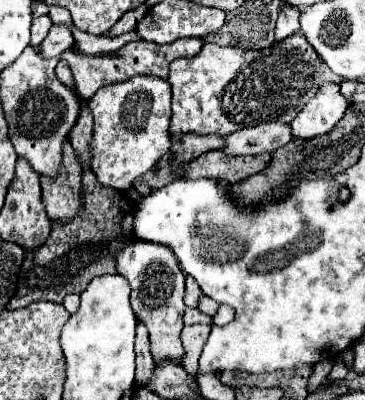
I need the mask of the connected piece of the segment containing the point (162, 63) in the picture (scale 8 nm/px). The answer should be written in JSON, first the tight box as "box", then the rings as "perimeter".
{"box":[61,38,203,98],"perimeter":[[[181,38],[179,42],[173,44],[153,44],[153,42],[129,42],[127,46],[123,46],[117,54],[117,58],[105,58],[101,54],[97,56],[87,56],[83,52],[73,52],[67,50],[67,54],[61,54],[61,60],[65,60],[71,70],[73,70],[73,78],[75,78],[75,86],[77,86],[77,94],[83,98],[91,98],[101,86],[113,84],[113,82],[123,82],[135,74],[153,74],[159,78],[167,78],[169,72],[169,64],[175,58],[193,58],[201,52],[203,40],[201,38]]]}

